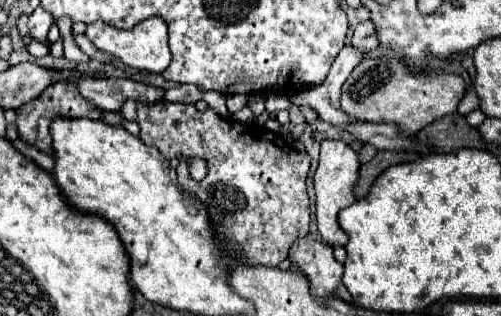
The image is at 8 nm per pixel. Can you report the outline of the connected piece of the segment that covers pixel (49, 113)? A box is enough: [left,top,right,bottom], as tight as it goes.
[17,81,103,157]

